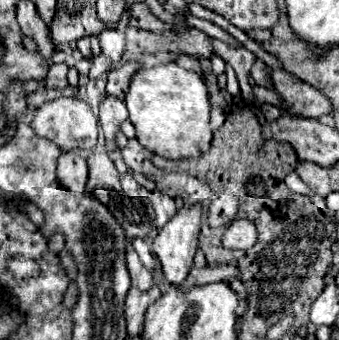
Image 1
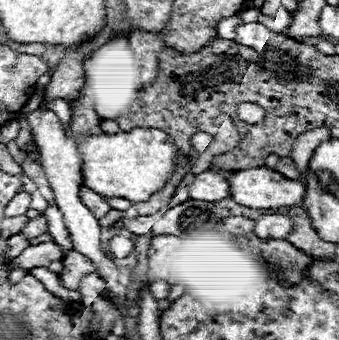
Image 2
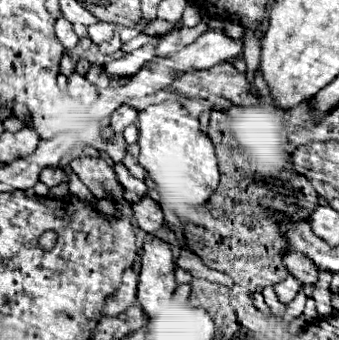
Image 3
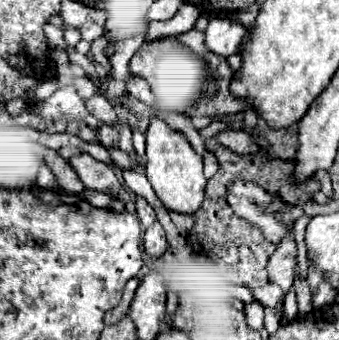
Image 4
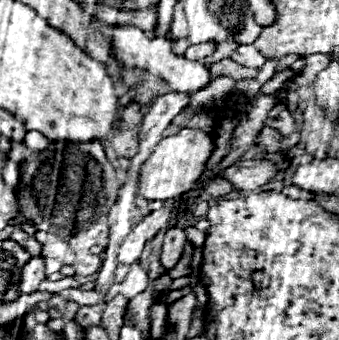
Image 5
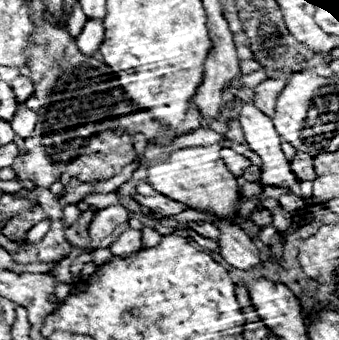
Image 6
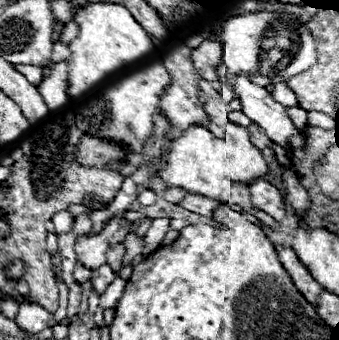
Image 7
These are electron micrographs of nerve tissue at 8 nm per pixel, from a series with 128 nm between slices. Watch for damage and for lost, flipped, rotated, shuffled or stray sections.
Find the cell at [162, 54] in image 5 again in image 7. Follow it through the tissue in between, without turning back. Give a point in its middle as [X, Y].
[259, 106]

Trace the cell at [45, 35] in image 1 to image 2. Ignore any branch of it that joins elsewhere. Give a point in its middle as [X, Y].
[41, 254]

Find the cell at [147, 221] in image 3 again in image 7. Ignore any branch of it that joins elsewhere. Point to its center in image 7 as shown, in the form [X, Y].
[264, 195]

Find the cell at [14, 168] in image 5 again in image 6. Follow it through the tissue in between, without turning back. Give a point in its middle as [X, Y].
[75, 24]

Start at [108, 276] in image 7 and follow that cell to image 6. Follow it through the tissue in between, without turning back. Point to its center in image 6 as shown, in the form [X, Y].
[77, 236]

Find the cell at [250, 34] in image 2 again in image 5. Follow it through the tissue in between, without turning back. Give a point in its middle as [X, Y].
[214, 11]

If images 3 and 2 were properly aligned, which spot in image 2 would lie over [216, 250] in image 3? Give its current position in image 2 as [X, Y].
[266, 131]

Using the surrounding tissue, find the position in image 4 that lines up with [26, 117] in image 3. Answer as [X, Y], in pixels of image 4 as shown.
[27, 109]

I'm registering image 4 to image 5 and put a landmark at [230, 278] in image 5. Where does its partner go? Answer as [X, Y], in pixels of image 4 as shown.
[38, 213]

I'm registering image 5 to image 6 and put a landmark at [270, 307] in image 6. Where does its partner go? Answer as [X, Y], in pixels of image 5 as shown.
[338, 186]

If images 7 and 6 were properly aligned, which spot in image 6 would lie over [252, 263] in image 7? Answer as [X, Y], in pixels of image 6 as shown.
[209, 314]

